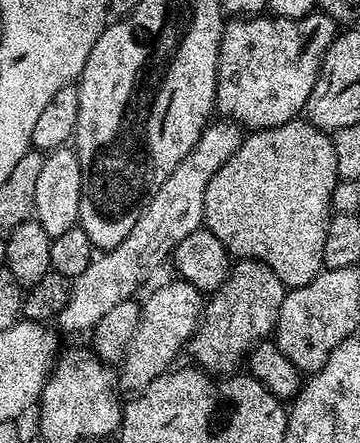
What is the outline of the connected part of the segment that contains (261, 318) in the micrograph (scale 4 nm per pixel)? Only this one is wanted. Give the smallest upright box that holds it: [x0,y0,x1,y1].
[189,259,288,376]

